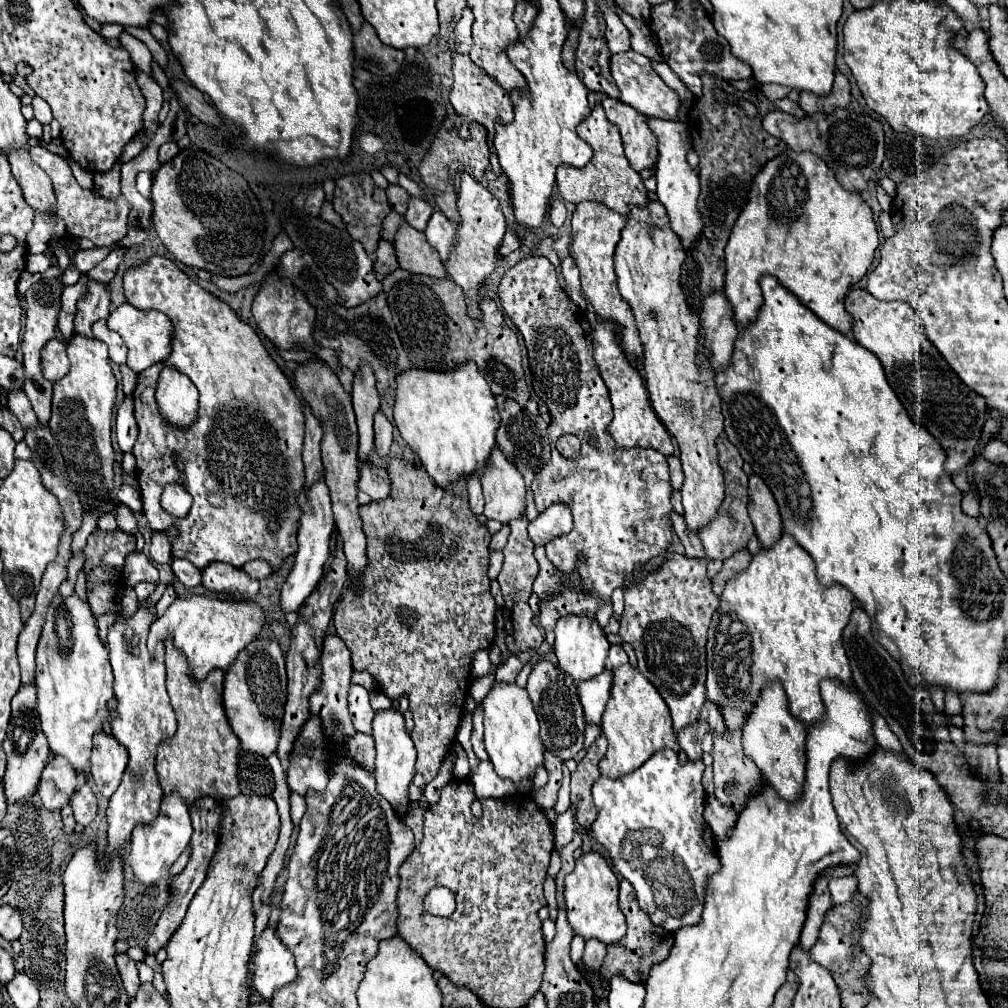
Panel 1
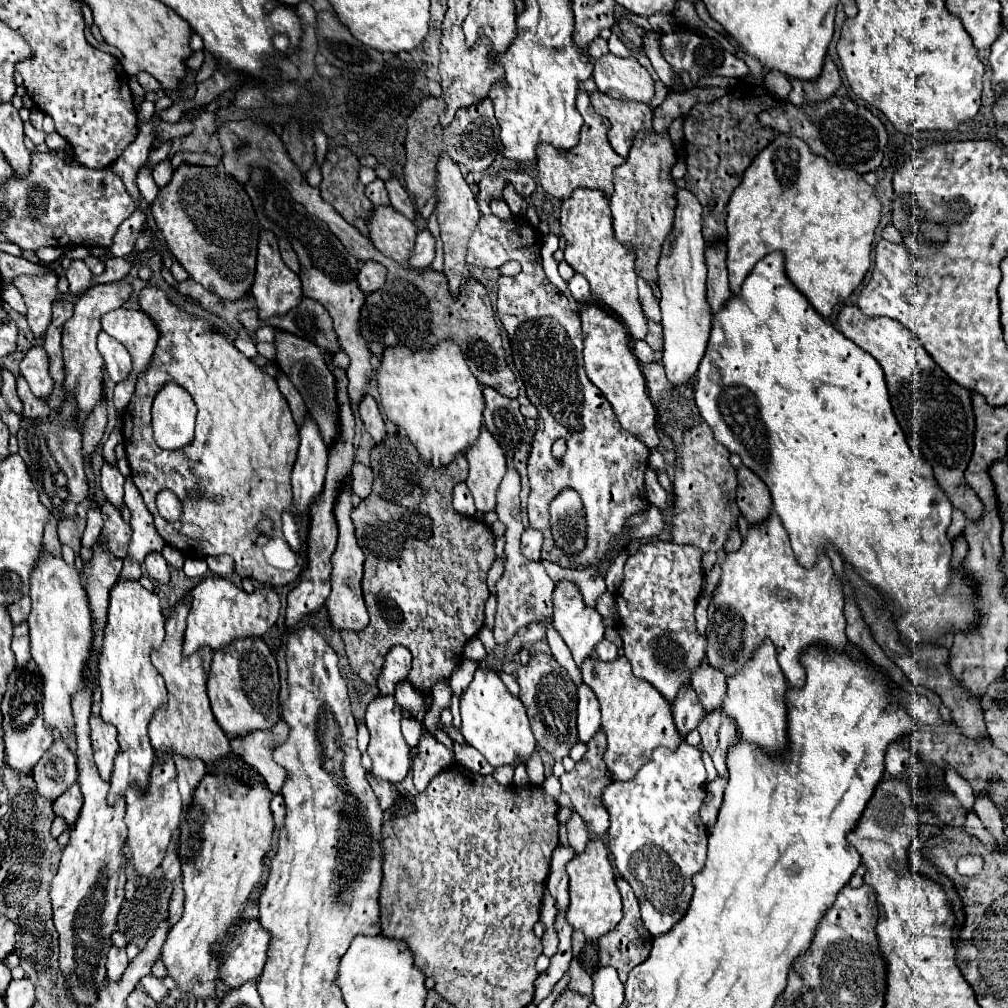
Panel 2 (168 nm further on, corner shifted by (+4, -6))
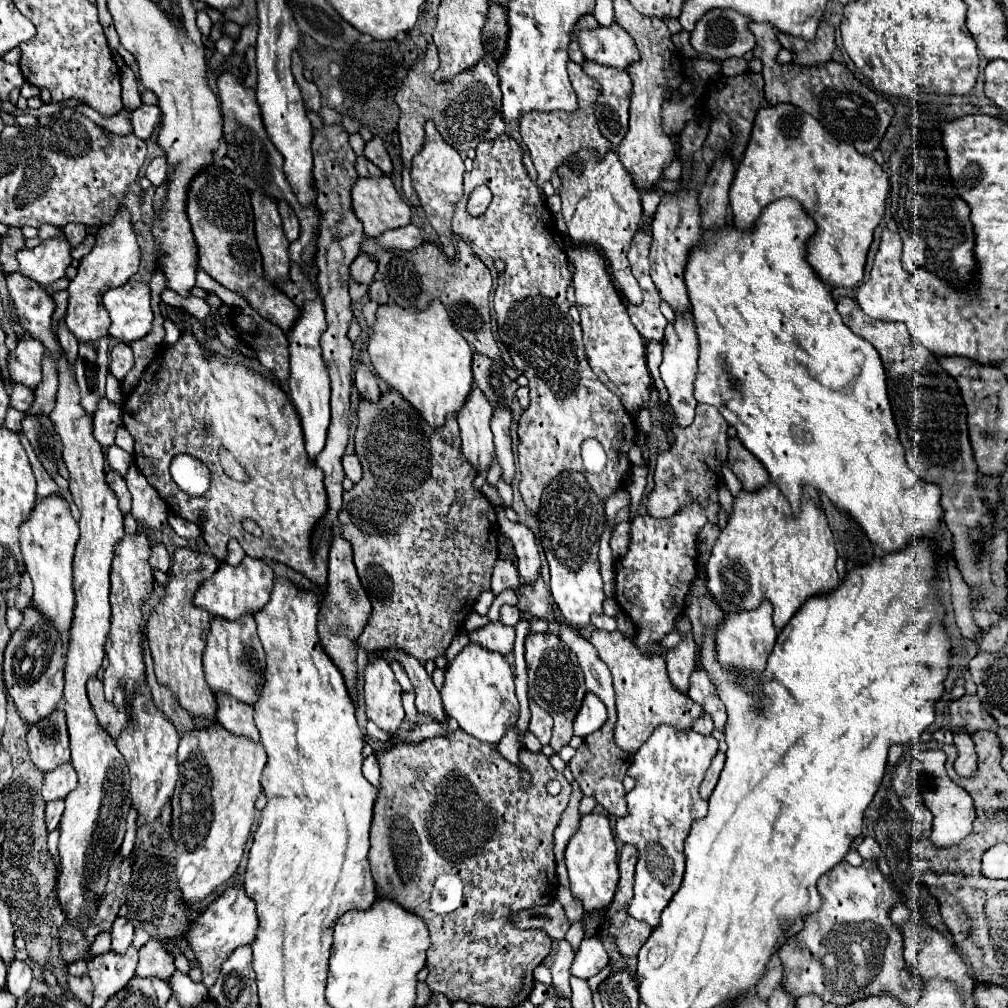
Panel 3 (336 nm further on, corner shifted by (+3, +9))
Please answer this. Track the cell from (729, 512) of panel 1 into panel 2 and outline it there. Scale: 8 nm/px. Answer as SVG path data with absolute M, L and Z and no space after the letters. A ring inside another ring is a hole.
M699 423L683 433L681 443L681 465L675 465L673 475L673 493L675 499L671 501L673 507L673 521L671 521L671 539L673 543L691 543L701 547L703 551L715 551L721 553L723 545L727 541L727 535L731 527L737 523L739 507L735 501L737 495L737 471L729 463L729 451L721 443L715 441L713 431L707 423Z

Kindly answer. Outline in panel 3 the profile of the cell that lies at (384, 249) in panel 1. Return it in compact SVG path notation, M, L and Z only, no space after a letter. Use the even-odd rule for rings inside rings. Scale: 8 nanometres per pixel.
M358 254L358 258L350 266L350 276L354 282L372 284L376 270L378 270L378 260L372 254Z

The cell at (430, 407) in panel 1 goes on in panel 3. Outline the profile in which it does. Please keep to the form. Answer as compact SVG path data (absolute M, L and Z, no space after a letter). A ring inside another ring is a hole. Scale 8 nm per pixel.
M436 302L416 312L398 304L386 304L378 308L372 330L368 352L376 374L408 400L432 428L442 428L448 416L462 410L474 386L472 350L452 326L446 308Z

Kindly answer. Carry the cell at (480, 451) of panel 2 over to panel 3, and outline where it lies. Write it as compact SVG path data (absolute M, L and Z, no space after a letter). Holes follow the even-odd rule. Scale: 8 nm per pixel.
M474 386L462 412L458 412L456 416L460 424L462 452L476 472L488 472L496 456L494 436L490 430L492 414L492 406L488 404L488 400L484 400L484 394Z

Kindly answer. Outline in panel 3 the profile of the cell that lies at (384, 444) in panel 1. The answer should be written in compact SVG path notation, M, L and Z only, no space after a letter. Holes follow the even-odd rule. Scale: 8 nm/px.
M364 364L356 366L356 374L354 374L354 384L358 388L358 392L368 400L368 402L378 402L380 398L380 390L378 390L378 380L372 374L372 370Z

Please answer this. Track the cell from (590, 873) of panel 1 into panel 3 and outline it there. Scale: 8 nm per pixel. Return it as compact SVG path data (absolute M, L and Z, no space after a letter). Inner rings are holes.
M592 812L592 814L582 816L580 830L576 832L576 836L572 836L572 840L566 846L564 862L570 876L572 898L578 900L586 912L604 910L612 902L616 886L618 886L616 844L614 844L610 820L604 814Z

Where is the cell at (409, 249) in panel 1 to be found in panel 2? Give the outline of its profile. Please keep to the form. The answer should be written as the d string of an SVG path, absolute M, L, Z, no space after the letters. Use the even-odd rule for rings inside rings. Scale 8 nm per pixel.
M375 207L373 215L367 219L369 239L373 245L393 261L409 267L409 255L415 243L417 229L413 221L403 217L393 207Z

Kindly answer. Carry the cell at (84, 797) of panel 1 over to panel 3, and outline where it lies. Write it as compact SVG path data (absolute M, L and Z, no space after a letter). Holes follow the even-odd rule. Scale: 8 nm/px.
M70 762L60 764L60 768L54 768L44 776L44 786L42 786L42 796L46 802L52 800L64 800L72 788L76 788L78 776L76 770L72 768Z

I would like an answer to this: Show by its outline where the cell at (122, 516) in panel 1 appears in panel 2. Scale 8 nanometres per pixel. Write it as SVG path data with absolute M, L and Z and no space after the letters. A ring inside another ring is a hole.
M103 463L101 467L101 489L105 493L105 497L119 509L123 503L123 483L125 477L121 475L121 471L117 469L117 465L109 465Z

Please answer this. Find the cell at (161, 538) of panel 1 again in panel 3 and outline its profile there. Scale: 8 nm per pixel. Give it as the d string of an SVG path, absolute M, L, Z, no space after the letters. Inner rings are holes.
M154 544L154 552L150 554L150 564L152 564L152 568L168 572L168 568L170 568L170 554L168 554L164 544Z

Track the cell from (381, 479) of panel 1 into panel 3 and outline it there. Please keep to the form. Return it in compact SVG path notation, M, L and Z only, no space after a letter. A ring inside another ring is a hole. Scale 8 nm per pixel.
M356 454L344 456L344 470L346 470L346 476L348 476L354 484L362 478L362 464L360 464L360 460L358 460Z

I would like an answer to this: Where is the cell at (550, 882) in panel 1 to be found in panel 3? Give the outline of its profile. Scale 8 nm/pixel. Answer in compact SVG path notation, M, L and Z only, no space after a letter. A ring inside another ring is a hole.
M552 940L550 954L544 958L544 966L552 972L552 986L558 994L570 998L570 966L574 960L574 952L566 940Z

